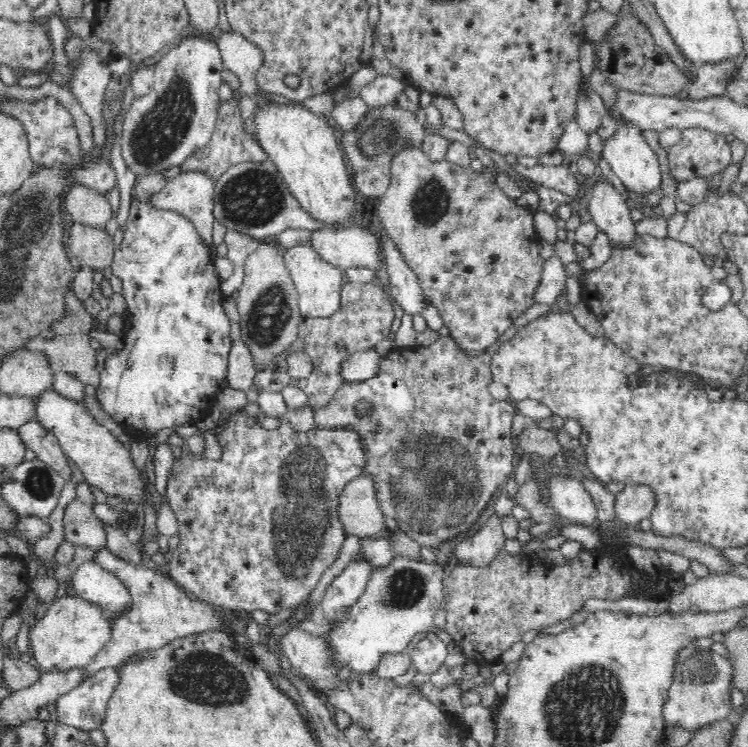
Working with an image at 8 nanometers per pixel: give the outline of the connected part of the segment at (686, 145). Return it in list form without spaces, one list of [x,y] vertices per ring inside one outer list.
[[[702,127],[682,130],[682,138],[667,150],[669,168],[677,181],[703,175],[708,180],[731,160],[725,135]]]

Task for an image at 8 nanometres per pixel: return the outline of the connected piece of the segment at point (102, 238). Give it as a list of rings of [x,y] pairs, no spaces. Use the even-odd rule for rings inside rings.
[[[73,223],[66,240],[67,250],[70,250],[76,259],[92,272],[103,272],[112,265],[114,256],[113,235],[105,229]]]

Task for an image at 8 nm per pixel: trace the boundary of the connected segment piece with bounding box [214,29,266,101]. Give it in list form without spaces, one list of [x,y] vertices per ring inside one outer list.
[[[215,29],[214,34],[223,65],[241,78],[240,91],[259,101],[261,98],[257,97],[259,90],[254,85],[254,74],[266,64],[266,54],[262,48],[248,41],[248,38],[234,29],[230,32]]]

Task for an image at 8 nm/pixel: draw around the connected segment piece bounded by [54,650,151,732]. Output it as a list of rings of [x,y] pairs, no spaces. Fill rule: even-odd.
[[[149,651],[134,652],[128,658],[124,658],[122,662],[114,664],[114,666],[106,666],[96,672],[92,673],[80,686],[71,690],[68,694],[61,696],[56,704],[55,720],[58,720],[68,726],[74,726],[78,730],[93,731],[98,730],[103,725],[107,706],[110,698],[120,684],[123,677],[123,670],[126,665],[141,665],[151,659]]]

